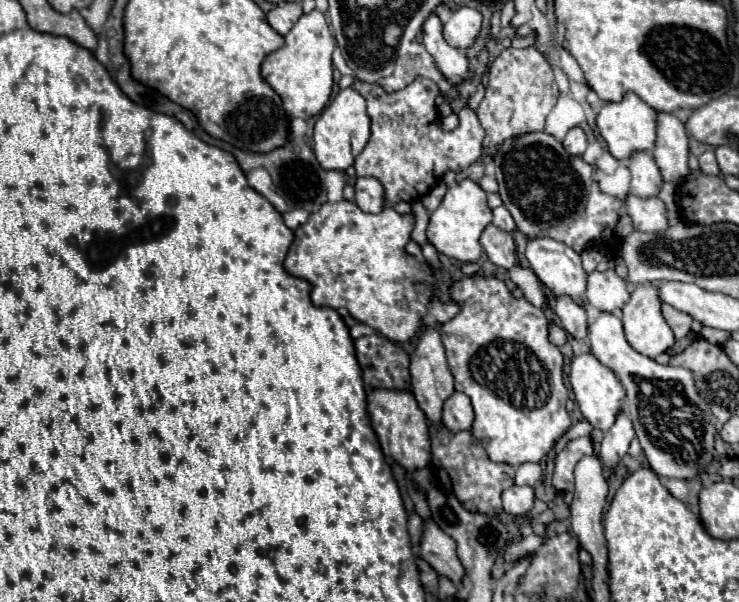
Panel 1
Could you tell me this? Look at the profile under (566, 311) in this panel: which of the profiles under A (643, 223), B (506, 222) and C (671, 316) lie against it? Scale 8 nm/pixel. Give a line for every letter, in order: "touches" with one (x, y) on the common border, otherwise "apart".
A: apart
B: apart
C: apart

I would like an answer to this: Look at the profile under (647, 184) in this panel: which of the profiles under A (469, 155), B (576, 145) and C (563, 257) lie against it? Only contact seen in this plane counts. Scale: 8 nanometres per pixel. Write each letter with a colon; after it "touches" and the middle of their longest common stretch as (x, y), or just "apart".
A: apart
B: apart
C: apart

